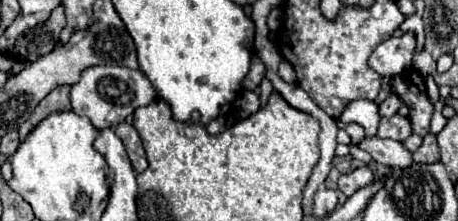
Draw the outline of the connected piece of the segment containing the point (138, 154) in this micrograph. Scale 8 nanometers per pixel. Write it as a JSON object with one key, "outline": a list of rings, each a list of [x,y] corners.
{"outline":[[[121,123],[115,127],[115,133],[121,137],[135,171],[145,171],[147,169],[147,157],[145,157],[145,149],[143,149],[143,143],[141,143],[137,129],[129,123]]]}

